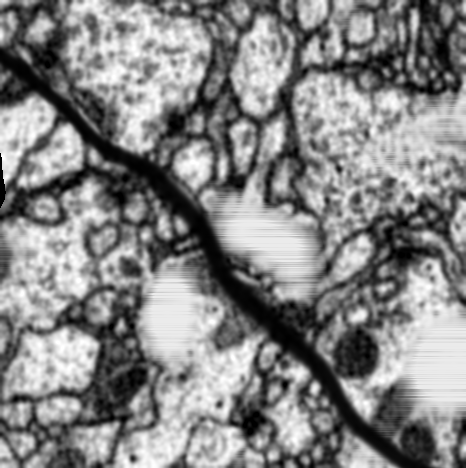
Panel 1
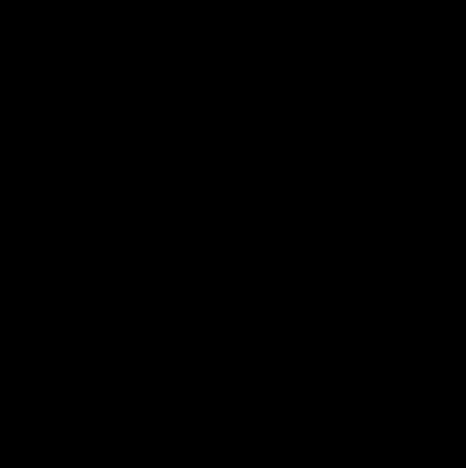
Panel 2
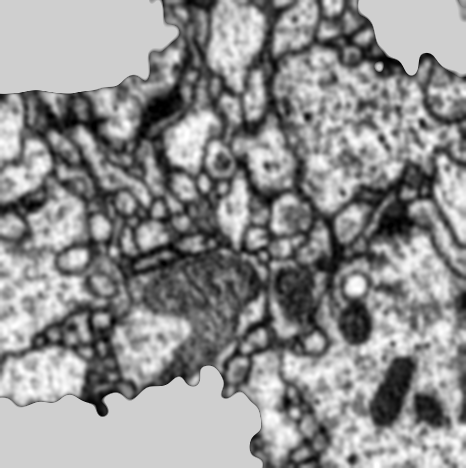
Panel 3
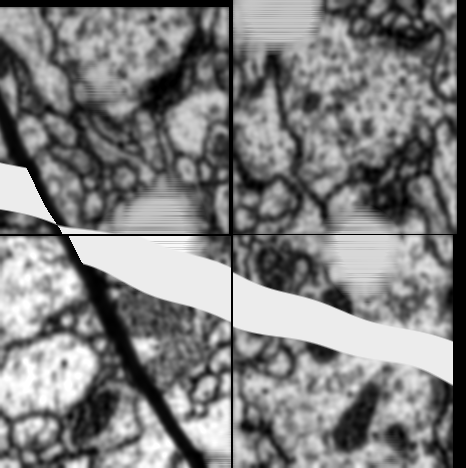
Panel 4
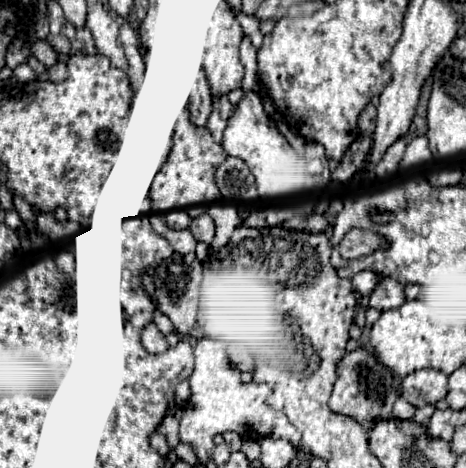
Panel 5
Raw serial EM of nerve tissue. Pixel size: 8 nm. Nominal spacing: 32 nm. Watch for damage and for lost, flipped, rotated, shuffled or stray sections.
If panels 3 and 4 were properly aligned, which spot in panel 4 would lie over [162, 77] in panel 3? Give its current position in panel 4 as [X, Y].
[163, 58]

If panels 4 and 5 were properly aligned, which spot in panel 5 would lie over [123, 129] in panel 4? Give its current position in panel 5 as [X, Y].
[334, 165]

